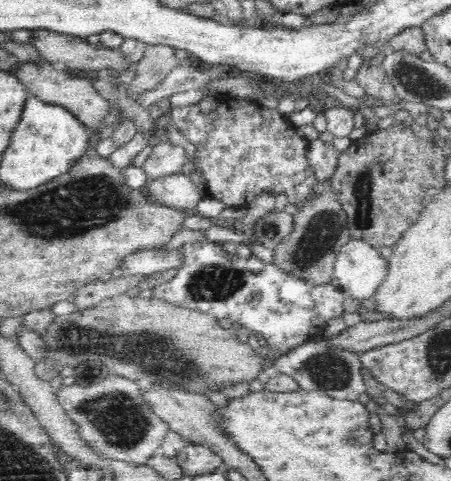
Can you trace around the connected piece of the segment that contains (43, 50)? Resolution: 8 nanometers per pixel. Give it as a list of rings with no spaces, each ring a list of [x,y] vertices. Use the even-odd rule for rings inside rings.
[[[37,29],[32,32],[32,37],[28,41],[29,44],[33,44],[39,51],[40,54],[47,59],[47,62],[51,64],[55,63],[56,66],[60,65],[67,70],[114,70],[116,74],[123,74],[127,70],[137,70],[139,66],[138,62],[132,62],[120,49],[111,49],[105,47],[102,50],[91,46],[85,39],[74,37],[73,35],[63,35],[57,32],[49,32],[48,30]]]

